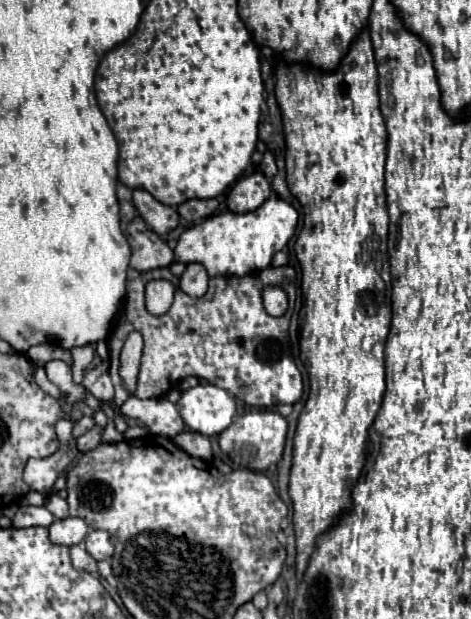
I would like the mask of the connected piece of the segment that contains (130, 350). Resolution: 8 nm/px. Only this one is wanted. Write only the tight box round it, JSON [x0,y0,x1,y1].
[121,331,143,391]

